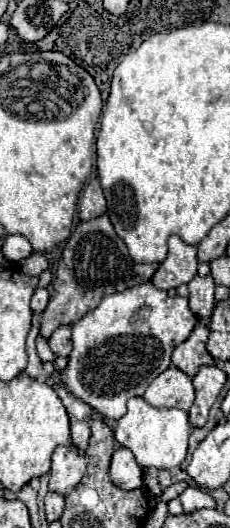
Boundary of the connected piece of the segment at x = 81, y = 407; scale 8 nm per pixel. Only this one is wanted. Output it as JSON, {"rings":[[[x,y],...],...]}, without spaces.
{"rings":[[[54,386],[54,390],[68,410],[70,428],[72,428],[72,444],[74,448],[80,450],[80,454],[84,454],[90,440],[90,416],[94,410],[86,402],[72,396],[64,386]]]}

